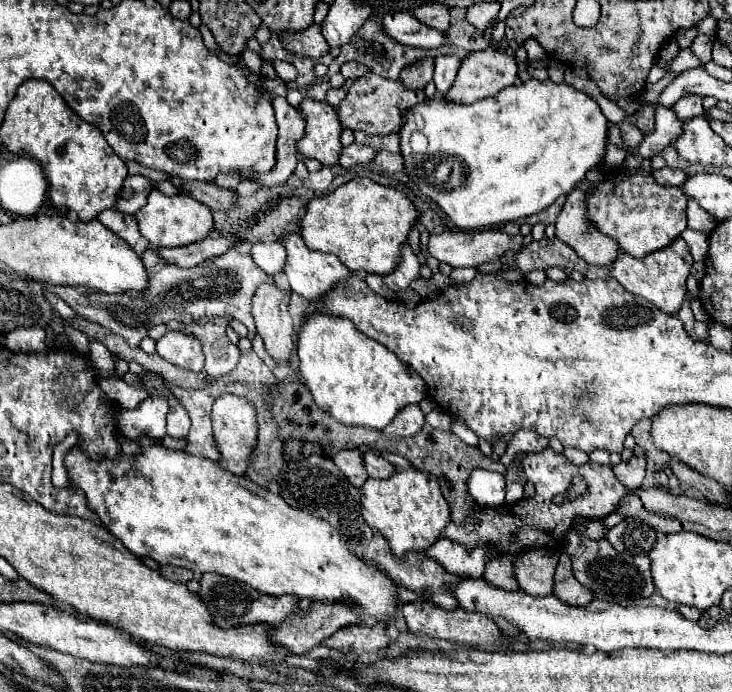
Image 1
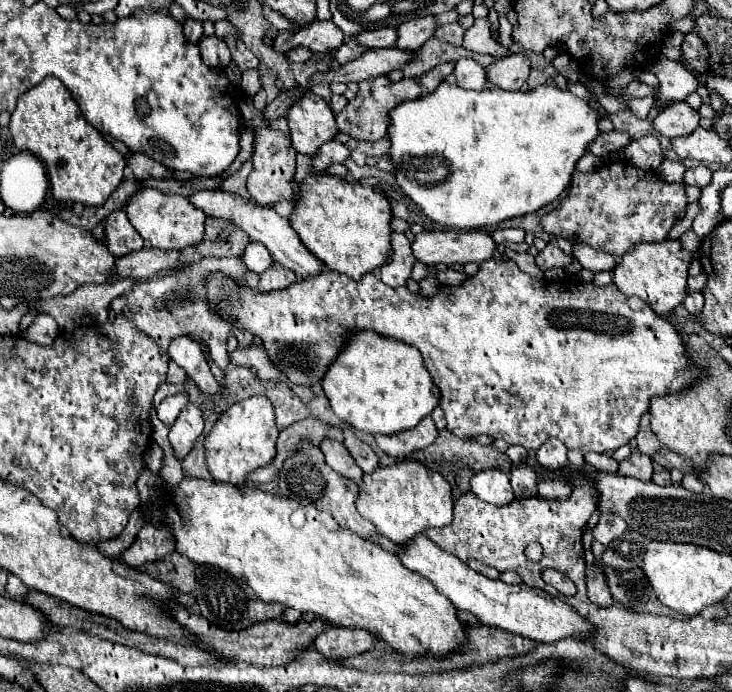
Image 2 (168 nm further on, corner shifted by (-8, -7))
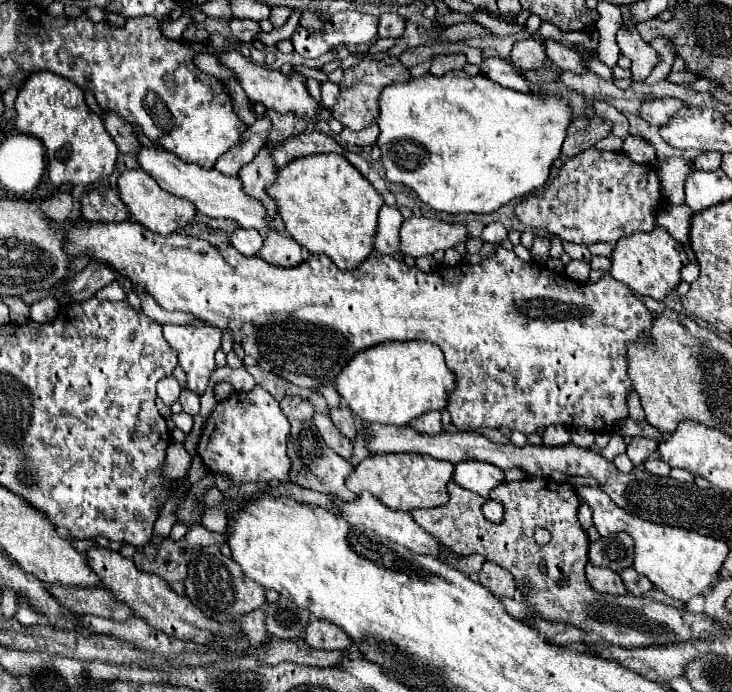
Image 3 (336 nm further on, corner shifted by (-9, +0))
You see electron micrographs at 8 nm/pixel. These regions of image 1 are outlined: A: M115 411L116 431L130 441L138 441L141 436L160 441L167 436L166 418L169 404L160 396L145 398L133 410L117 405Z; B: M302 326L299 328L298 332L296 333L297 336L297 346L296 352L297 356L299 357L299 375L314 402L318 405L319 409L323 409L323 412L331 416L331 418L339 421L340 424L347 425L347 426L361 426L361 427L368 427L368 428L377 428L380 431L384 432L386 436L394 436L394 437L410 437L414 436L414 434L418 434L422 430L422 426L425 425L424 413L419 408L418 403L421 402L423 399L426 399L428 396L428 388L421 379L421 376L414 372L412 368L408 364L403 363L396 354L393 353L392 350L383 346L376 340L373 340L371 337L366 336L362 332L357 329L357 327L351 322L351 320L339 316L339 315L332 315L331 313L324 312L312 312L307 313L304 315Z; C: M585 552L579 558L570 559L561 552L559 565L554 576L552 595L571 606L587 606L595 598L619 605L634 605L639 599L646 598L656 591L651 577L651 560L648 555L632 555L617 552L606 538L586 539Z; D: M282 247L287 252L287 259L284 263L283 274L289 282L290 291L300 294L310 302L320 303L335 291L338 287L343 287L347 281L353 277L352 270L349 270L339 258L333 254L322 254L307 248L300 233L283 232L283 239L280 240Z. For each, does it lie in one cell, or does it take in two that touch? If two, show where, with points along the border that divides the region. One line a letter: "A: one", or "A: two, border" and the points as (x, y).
A: one
B: two, border (417, 404), (406, 404), (382, 430)
C: two, border (571, 560), (573, 576), (595, 597)
D: one

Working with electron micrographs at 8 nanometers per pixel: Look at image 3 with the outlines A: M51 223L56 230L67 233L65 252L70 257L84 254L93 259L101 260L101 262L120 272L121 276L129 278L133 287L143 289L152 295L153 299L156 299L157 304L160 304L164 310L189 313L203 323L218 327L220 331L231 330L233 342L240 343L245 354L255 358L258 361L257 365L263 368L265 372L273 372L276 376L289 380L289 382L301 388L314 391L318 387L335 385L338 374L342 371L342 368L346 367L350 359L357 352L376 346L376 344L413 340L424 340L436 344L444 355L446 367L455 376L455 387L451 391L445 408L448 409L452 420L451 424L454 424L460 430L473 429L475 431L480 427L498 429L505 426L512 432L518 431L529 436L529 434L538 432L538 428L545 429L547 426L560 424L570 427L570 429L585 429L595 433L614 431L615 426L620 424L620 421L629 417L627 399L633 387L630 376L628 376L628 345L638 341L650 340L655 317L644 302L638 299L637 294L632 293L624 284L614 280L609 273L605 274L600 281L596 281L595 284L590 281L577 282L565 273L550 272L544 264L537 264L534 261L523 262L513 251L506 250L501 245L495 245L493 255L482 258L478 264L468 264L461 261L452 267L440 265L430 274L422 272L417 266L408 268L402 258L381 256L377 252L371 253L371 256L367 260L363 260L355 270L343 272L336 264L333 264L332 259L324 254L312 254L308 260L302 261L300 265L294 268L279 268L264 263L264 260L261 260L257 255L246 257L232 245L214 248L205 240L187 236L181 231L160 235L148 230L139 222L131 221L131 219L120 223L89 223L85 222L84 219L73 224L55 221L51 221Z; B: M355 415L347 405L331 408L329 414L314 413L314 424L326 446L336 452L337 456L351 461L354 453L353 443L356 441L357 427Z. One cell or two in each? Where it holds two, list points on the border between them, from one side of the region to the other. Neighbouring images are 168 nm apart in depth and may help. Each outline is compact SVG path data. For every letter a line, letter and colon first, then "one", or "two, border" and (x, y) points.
A: one
B: two, border (329, 414), (335, 427), (353, 442)

